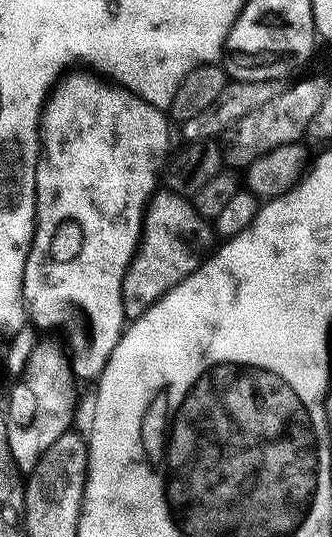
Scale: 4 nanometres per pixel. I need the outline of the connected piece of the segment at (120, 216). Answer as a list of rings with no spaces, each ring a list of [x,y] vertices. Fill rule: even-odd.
[[[69,72],[67,75],[61,76],[48,94],[48,100],[44,102],[44,112],[40,115],[40,160],[36,170],[36,229],[32,233],[32,246],[28,252],[26,271],[24,272],[24,303],[31,324],[33,321],[40,329],[50,329],[54,325],[62,325],[68,331],[72,370],[82,379],[84,377],[99,378],[100,372],[106,367],[108,357],[114,351],[116,344],[120,342],[120,336],[125,331],[126,318],[122,307],[122,279],[140,241],[140,229],[144,225],[144,208],[148,205],[148,200],[152,198],[152,194],[157,192],[158,178],[161,176],[166,158],[170,153],[170,148],[168,149],[168,125],[170,126],[170,121],[165,110],[146,103],[146,99],[142,99],[137,93],[130,92],[124,86],[115,84],[95,72],[89,72]]]

